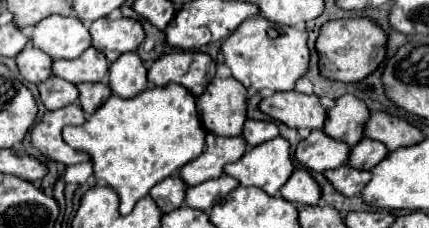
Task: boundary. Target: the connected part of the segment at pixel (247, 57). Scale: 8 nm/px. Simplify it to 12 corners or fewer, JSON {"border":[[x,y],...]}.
{"border":[[247,18],[221,54],[255,90],[293,90],[307,34]]}

